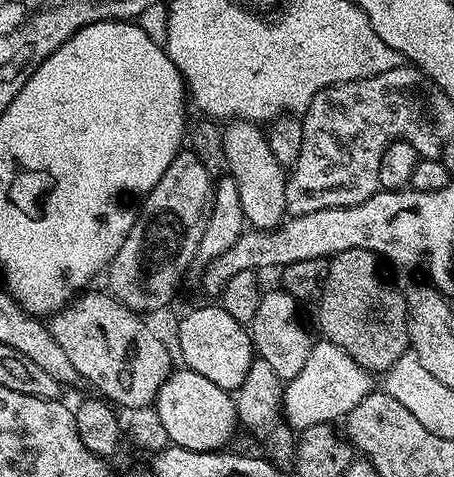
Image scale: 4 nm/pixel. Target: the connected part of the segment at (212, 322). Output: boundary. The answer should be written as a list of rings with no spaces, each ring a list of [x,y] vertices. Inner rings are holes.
[[[207,302],[204,308],[195,308],[179,324],[179,352],[183,355],[182,363],[197,374],[209,378],[216,386],[228,390],[237,390],[249,374],[249,366],[256,360],[251,347],[251,334],[244,325],[225,309]]]

